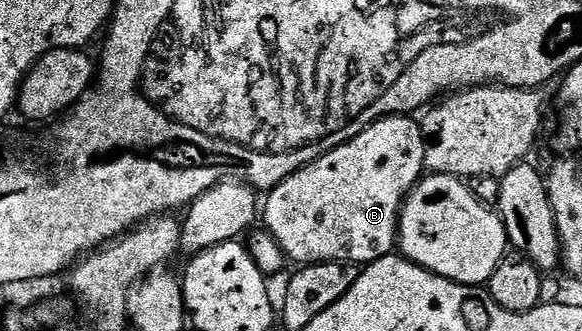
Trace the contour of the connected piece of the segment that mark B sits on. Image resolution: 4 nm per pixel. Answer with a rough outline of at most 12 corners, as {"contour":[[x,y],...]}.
{"contour":[[386,116],[266,193],[299,266],[397,248],[420,121]]}

